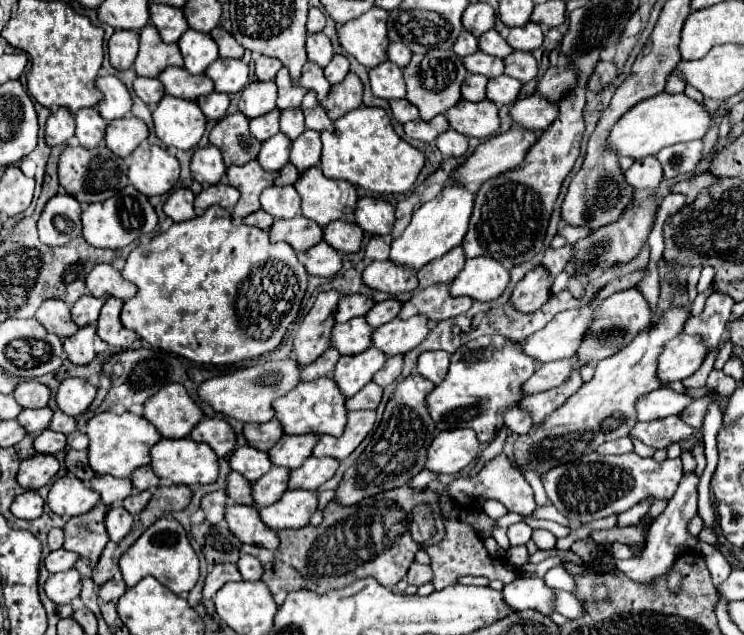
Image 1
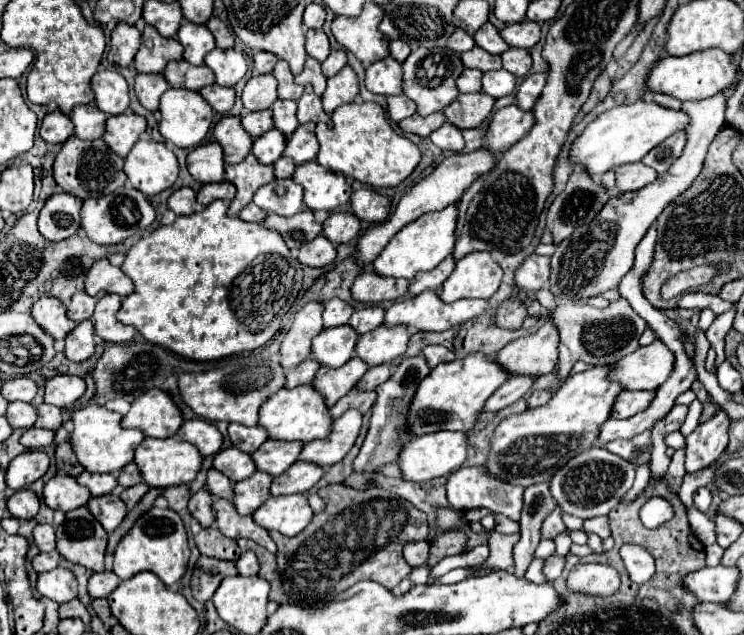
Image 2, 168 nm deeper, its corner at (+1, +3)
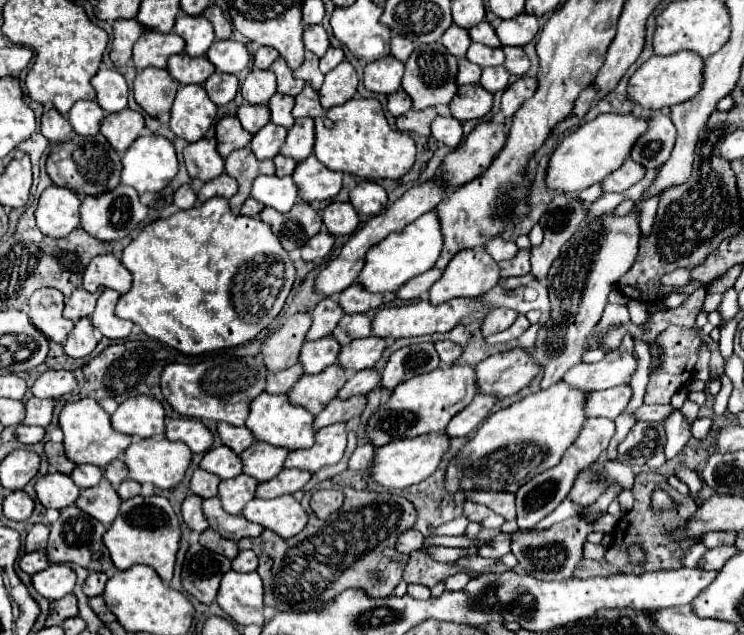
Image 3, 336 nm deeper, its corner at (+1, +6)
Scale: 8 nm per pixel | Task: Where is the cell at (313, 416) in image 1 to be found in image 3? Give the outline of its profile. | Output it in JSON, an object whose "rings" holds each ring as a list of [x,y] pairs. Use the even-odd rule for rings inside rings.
{"rings":[[[259,394],[251,404],[249,404],[249,418],[245,426],[249,426],[251,434],[259,442],[267,442],[273,446],[281,446],[287,450],[299,450],[299,448],[309,448],[315,442],[315,432],[313,432],[313,414],[305,412],[301,406],[293,406],[287,396],[283,394]]]}

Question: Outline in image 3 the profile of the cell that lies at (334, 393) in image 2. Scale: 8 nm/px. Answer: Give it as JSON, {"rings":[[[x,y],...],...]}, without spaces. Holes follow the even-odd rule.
{"rings":[[[333,364],[319,374],[303,374],[287,392],[287,398],[295,406],[303,406],[315,416],[337,396],[337,390],[345,384],[345,380],[345,370]]]}

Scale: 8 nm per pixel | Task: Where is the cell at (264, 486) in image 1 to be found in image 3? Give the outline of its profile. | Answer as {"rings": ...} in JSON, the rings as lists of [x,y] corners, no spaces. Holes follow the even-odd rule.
{"rings":[[[239,474],[233,480],[221,480],[219,482],[219,498],[223,504],[223,510],[229,514],[241,514],[245,504],[255,498],[257,482],[249,478],[247,474]]]}

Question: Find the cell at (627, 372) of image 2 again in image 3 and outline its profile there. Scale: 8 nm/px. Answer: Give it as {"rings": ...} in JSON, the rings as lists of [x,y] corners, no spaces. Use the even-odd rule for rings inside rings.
{"rings":[[[611,352],[605,354],[605,358],[597,364],[581,362],[573,366],[563,376],[563,382],[583,392],[595,392],[595,390],[629,384],[635,370],[637,370],[637,360],[629,352],[621,352],[621,354]]]}

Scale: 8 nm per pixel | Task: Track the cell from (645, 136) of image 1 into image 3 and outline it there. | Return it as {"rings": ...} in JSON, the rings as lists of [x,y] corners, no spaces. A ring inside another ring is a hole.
{"rings":[[[599,114],[595,120],[579,126],[561,140],[551,154],[545,186],[561,194],[575,194],[603,182],[629,156],[629,146],[633,146],[641,130],[645,130],[645,118],[635,118],[633,114]]]}

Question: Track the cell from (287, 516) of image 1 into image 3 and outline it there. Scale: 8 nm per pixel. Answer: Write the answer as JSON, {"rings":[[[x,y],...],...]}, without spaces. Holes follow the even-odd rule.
{"rings":[[[289,494],[279,496],[275,500],[253,498],[249,506],[243,508],[243,516],[249,522],[257,522],[273,530],[281,538],[291,538],[299,534],[299,530],[305,528],[305,522],[307,522],[307,512]]]}

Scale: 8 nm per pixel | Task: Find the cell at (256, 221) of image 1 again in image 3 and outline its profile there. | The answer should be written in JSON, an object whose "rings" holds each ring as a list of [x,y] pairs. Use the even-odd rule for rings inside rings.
{"rings":[[[249,198],[249,200],[241,206],[241,214],[243,214],[243,216],[259,216],[261,210],[263,210],[263,204],[257,202],[255,198]]]}

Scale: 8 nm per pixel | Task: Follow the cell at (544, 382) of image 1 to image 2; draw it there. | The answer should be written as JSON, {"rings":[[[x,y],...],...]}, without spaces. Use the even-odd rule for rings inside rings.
{"rings":[[[533,375],[511,377],[505,385],[501,385],[501,389],[497,389],[497,393],[493,393],[493,397],[489,397],[489,409],[485,409],[485,411],[499,411],[499,409],[515,403],[527,391],[533,389],[533,383],[535,383]]]}

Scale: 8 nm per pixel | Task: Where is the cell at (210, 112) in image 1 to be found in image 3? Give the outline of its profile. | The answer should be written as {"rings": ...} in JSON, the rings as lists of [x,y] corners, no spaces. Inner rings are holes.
{"rings":[[[215,72],[213,76],[207,78],[207,82],[203,84],[209,98],[217,104],[217,106],[223,106],[223,104],[229,104],[235,94],[237,94],[237,88],[239,88],[239,80],[237,76],[233,74],[225,74],[225,72]]]}

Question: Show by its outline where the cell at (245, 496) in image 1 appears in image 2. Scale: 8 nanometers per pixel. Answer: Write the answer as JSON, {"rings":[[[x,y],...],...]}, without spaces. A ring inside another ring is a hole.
{"rings":[[[211,469],[207,473],[207,485],[209,485],[209,491],[215,495],[215,497],[223,497],[223,499],[233,499],[233,481],[229,477],[225,477],[221,471],[217,469]]]}

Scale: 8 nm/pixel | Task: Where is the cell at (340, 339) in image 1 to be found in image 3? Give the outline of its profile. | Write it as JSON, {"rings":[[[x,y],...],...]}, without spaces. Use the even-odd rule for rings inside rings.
{"rings":[[[325,336],[315,342],[303,344],[301,352],[299,352],[299,362],[301,362],[305,374],[319,374],[321,370],[325,370],[327,366],[337,362],[339,350],[341,350],[341,346],[337,346],[337,342],[333,342],[333,336]]]}

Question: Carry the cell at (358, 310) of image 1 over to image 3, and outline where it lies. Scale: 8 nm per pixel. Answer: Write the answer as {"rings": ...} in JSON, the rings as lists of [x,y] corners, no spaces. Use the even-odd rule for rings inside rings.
{"rings":[[[323,298],[311,312],[311,328],[305,336],[305,340],[319,340],[323,336],[329,336],[333,332],[333,328],[337,326],[337,322],[341,320],[341,308],[337,306],[337,302],[333,298]]]}

